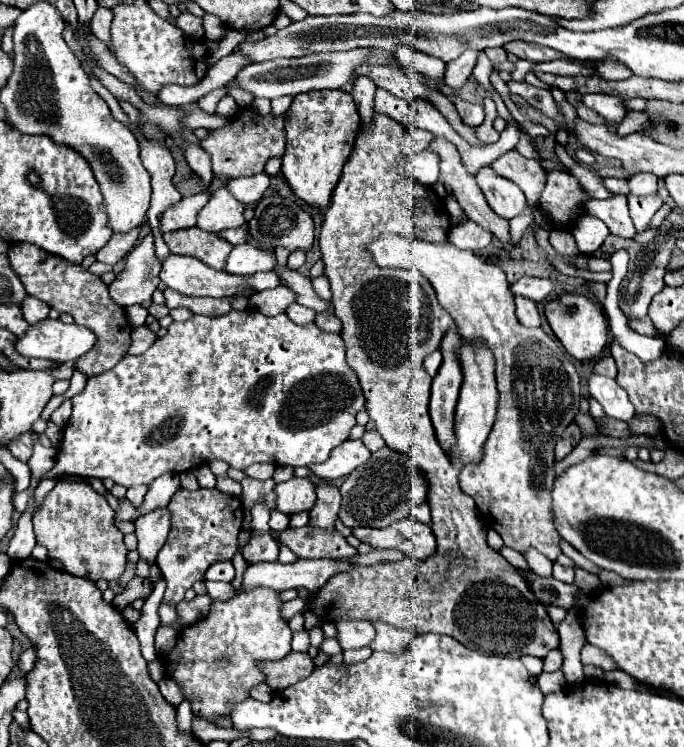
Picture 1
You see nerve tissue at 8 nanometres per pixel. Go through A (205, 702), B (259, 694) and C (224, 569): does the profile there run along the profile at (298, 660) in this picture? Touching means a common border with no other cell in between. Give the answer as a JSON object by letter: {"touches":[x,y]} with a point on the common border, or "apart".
{"A":{"touches":[268,659]},"B":{"touches":[270,686]},"C":"apart"}

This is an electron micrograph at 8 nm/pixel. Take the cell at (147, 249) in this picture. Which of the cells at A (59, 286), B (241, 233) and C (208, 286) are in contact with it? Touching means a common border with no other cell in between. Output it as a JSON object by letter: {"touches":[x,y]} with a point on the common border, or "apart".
{"A":{"touches":[112,300]},"B":"apart","C":{"touches":[159,273]}}

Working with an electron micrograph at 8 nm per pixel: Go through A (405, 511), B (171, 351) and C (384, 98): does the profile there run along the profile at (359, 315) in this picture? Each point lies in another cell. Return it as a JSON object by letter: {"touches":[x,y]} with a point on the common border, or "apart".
{"A":{"touches":[415,466]},"B":{"touches":[353,370]},"C":{"touches":[391,118]}}

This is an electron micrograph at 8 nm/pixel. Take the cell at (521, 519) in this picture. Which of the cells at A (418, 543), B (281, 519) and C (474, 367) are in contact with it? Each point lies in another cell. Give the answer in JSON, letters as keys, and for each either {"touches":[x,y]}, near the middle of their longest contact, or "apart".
{"A":"apart","B":"apart","C":{"touches":[497,399]}}

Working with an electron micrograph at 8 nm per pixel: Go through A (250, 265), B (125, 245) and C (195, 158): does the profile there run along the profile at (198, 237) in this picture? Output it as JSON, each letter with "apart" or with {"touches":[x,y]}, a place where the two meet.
{"A":{"touches":[227,257]},"B":"apart","C":"apart"}

